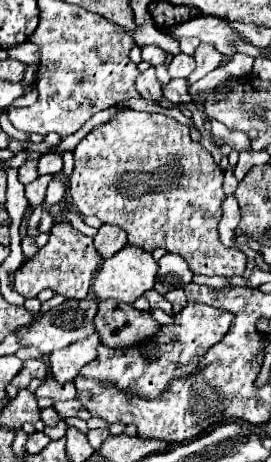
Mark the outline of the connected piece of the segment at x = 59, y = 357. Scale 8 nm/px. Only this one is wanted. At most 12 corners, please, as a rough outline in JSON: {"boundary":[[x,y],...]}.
{"boundary":[[94,333],[50,353],[50,375],[74,381],[96,359],[100,337]]}

